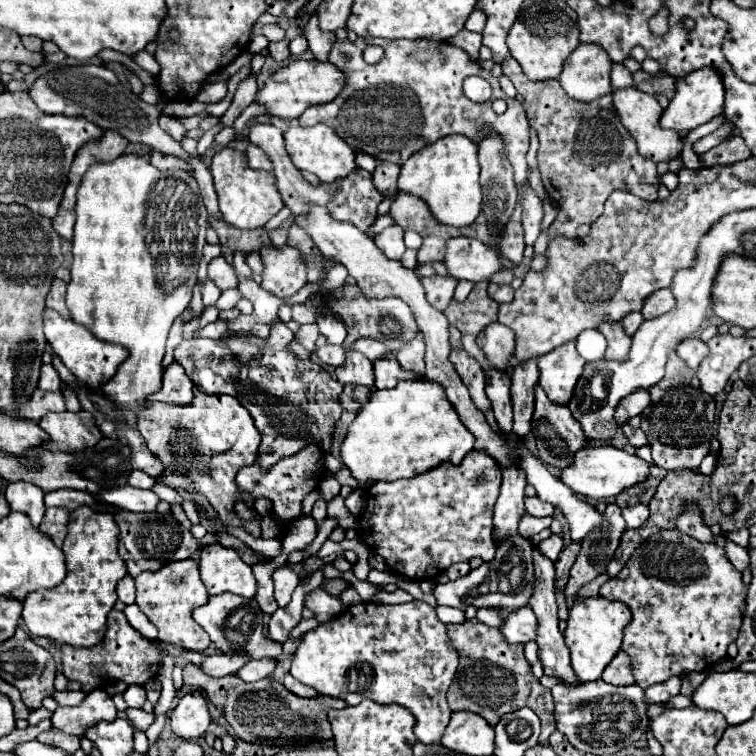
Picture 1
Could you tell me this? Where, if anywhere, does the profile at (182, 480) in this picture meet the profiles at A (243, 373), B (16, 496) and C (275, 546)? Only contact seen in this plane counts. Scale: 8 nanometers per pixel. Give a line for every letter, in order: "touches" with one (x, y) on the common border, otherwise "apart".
A: touches (250, 417)
B: apart
C: touches (245, 530)

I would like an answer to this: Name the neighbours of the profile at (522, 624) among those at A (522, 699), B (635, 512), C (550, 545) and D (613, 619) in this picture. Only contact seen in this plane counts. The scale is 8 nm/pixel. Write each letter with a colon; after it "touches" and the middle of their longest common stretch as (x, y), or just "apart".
A: touches (508, 640)
B: apart
C: apart
D: apart

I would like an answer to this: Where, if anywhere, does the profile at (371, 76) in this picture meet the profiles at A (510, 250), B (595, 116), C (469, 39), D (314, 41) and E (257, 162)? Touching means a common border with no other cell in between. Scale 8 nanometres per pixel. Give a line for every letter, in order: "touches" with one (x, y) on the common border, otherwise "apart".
A: touches (521, 223)
B: touches (525, 114)
C: touches (462, 50)
D: touches (330, 49)
E: apart

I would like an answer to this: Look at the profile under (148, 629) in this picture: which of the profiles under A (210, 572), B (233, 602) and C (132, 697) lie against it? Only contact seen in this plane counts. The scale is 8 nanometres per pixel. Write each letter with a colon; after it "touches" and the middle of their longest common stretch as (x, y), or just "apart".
A: apart
B: apart
C: apart

